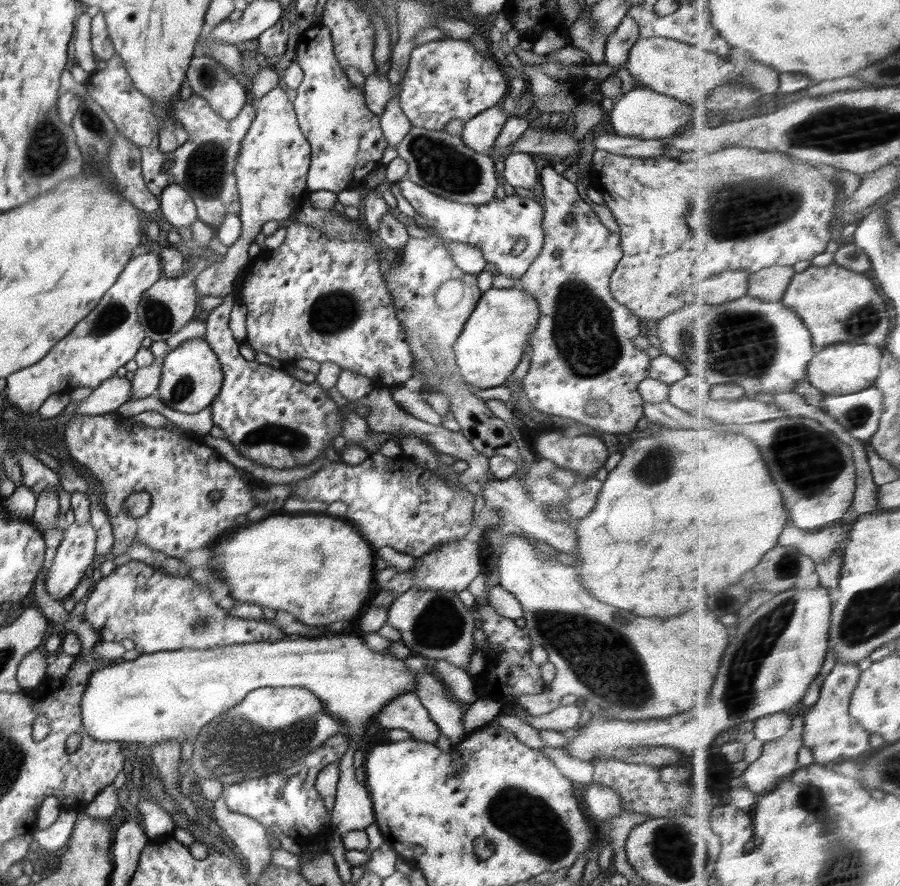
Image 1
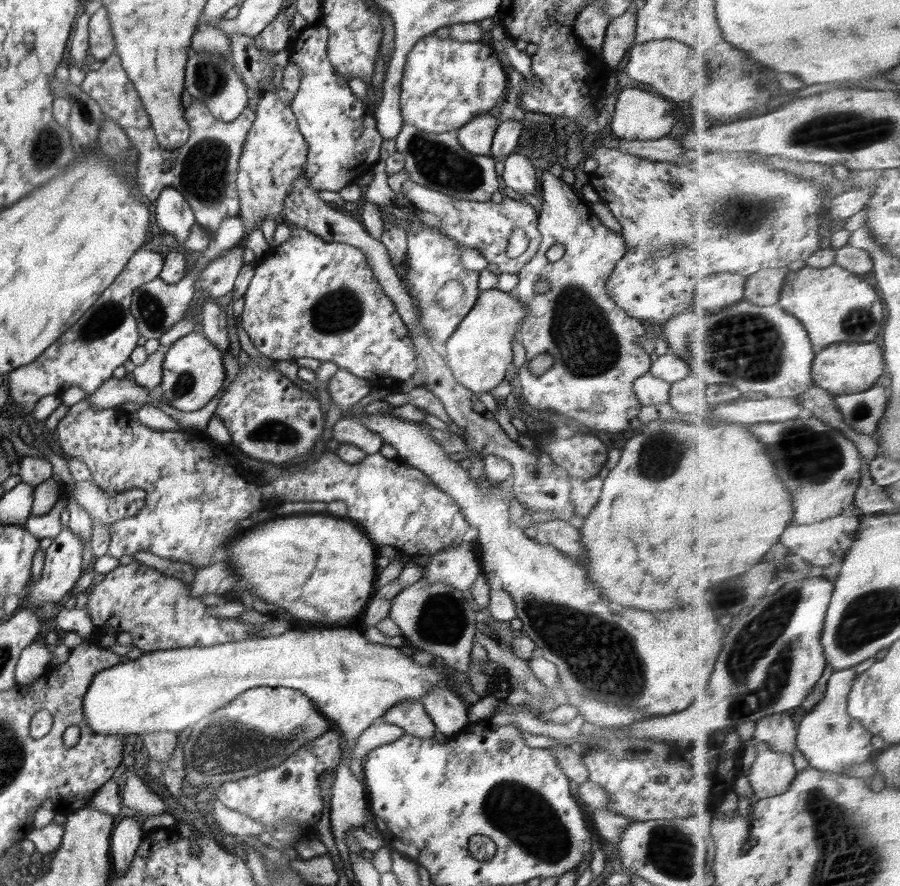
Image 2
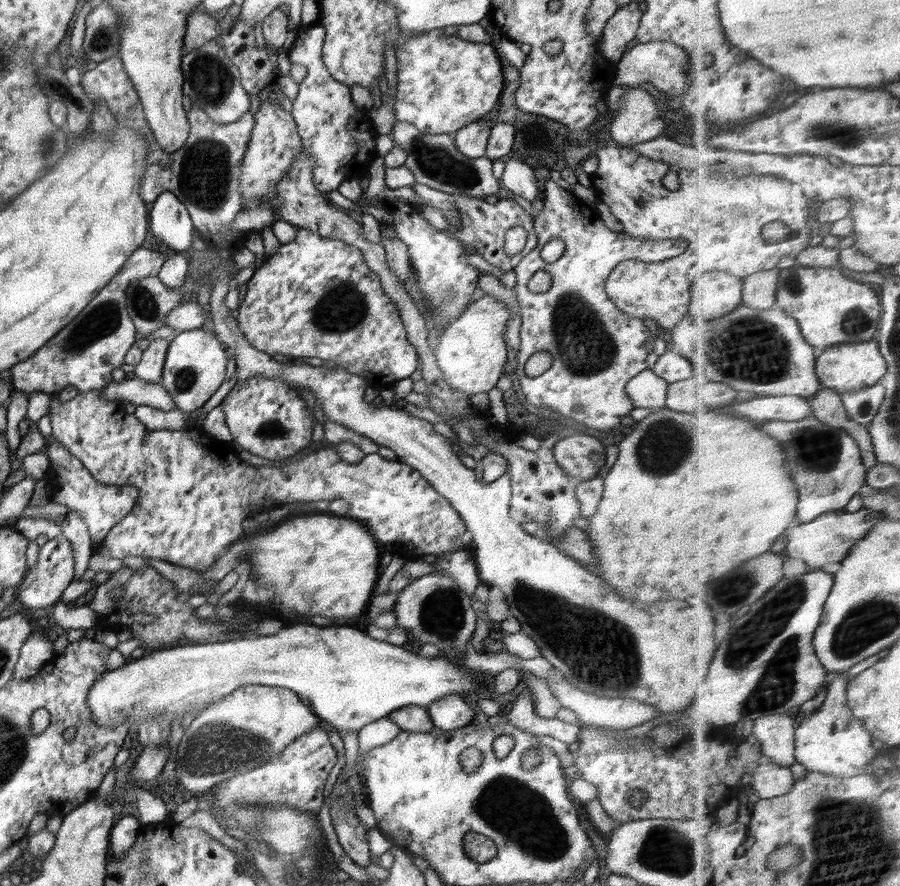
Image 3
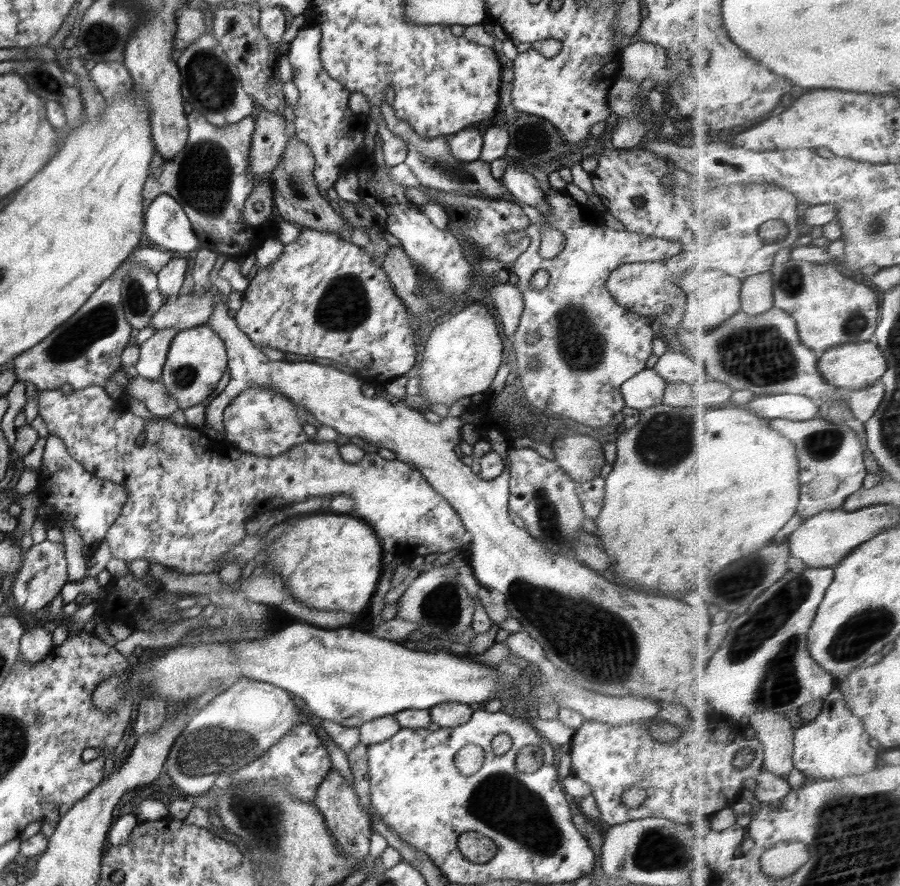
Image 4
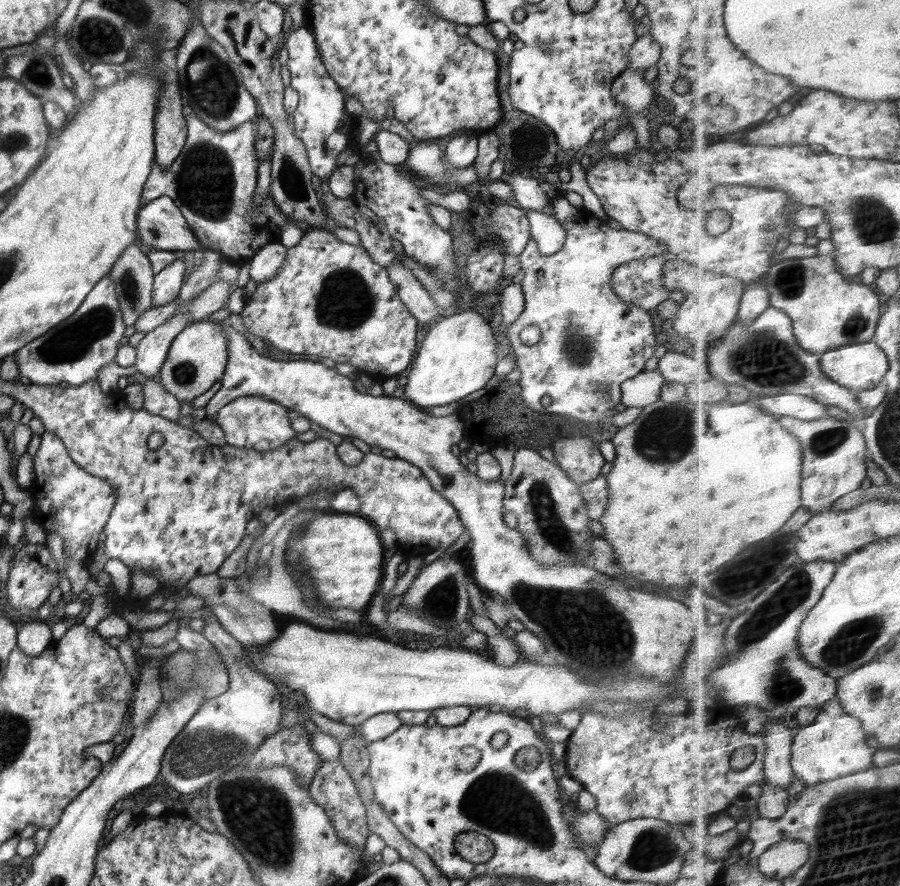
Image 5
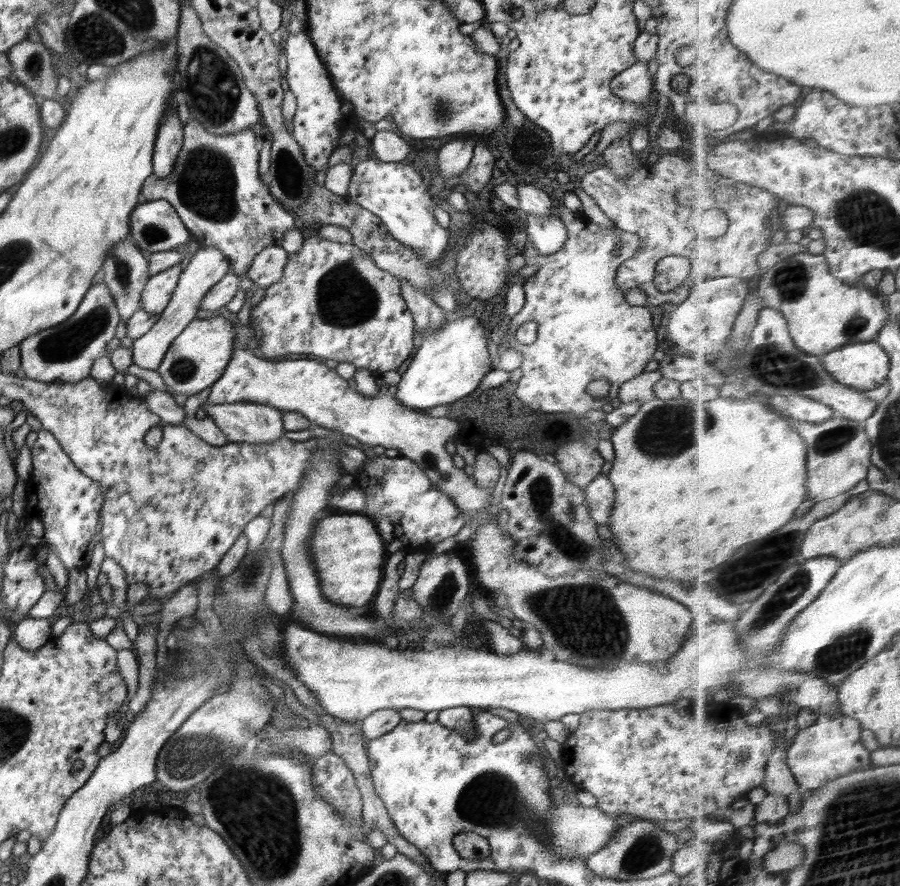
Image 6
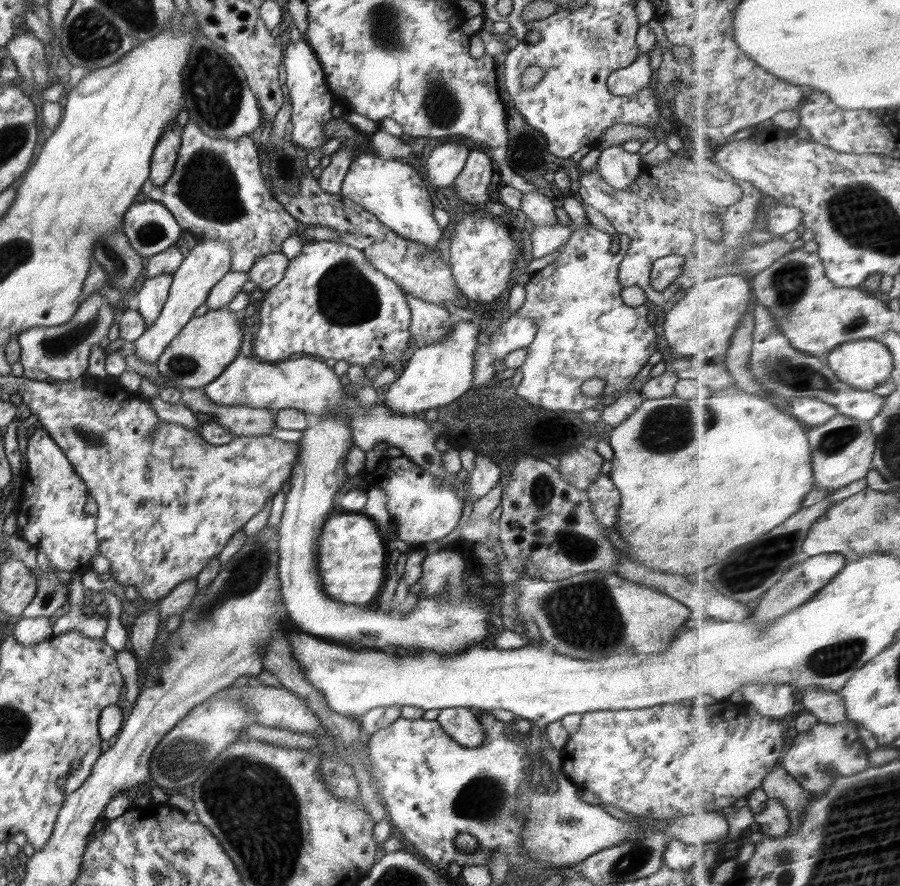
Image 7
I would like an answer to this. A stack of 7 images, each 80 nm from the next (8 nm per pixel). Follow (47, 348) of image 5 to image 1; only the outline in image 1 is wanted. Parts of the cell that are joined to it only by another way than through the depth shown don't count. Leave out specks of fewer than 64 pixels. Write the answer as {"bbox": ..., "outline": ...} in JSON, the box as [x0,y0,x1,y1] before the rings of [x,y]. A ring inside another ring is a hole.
{"bbox":[5,252,163,417],"outline":[[[146,252],[135,253],[126,264],[116,283],[83,320],[55,344],[36,364],[13,372],[6,377],[5,397],[10,404],[29,417],[39,410],[50,394],[84,387],[99,388],[116,370],[135,357],[146,338],[138,322],[138,307],[143,294],[163,277],[160,256]]]}

